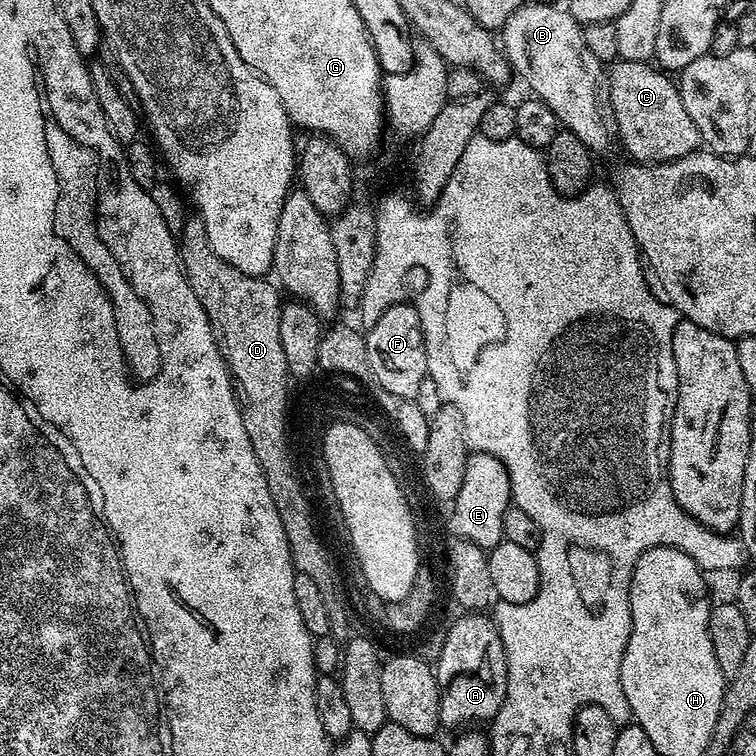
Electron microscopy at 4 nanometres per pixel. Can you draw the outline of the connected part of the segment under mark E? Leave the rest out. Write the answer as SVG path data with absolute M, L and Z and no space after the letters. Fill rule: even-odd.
M473 451L466 462L466 475L462 478L460 500L450 524L453 531L476 543L482 549L491 550L504 539L502 518L512 504L510 476L506 466L494 454Z

